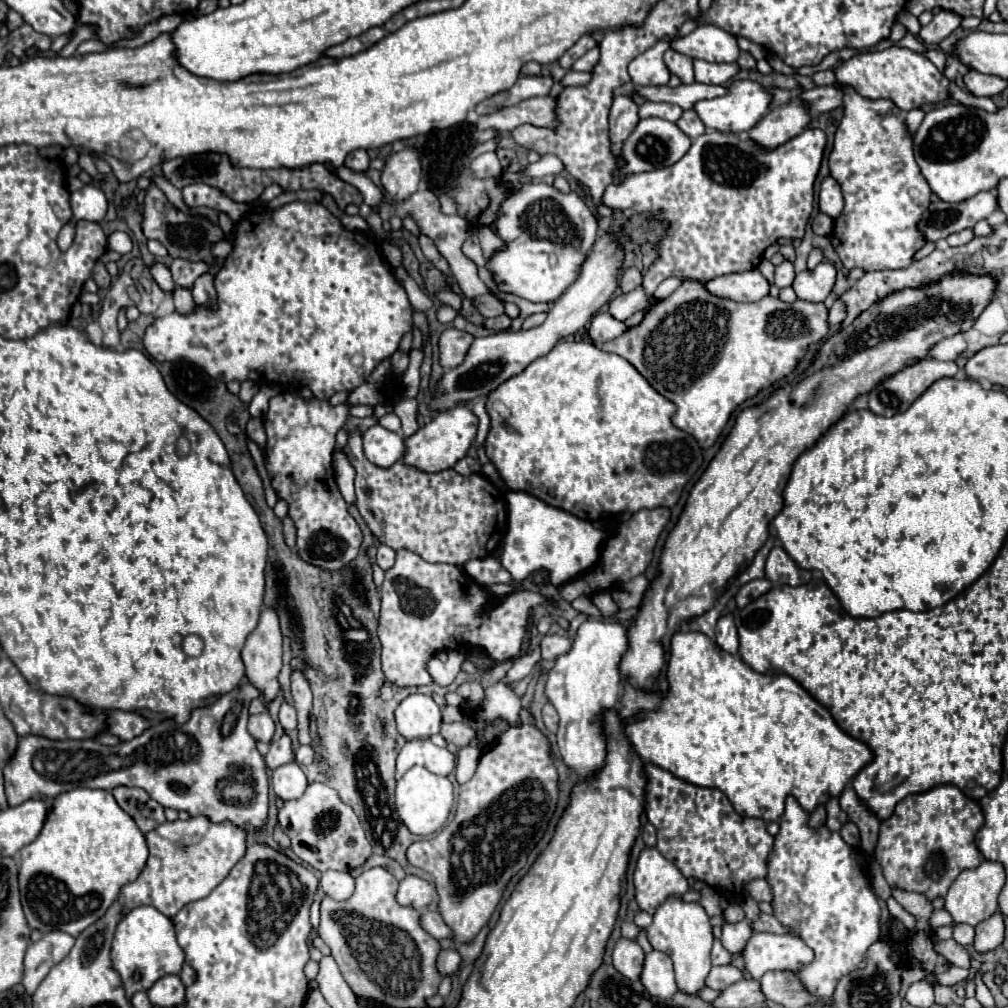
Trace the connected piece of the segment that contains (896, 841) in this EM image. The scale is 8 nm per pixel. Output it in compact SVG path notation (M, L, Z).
M936 786L928 792L906 796L896 804L894 814L880 822L880 836L874 848L874 856L880 862L884 878L890 884L890 888L918 892L924 894L928 900L942 898L960 872L978 868L980 862L984 860L974 842L974 836L982 824L984 824L984 812L976 800L966 798L962 790L958 790L956 786Z

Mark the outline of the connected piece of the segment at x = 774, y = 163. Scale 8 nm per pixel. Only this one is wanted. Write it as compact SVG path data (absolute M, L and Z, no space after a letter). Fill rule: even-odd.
M806 128L802 134L794 136L792 140L788 140L786 144L778 146L776 150L764 150L760 148L758 144L754 144L752 140L740 140L736 138L734 134L724 134L724 132L712 132L710 134L702 134L696 138L696 142L690 146L690 150L684 154L682 160L678 160L676 164L668 166L668 168L658 168L658 170L652 170L652 172L642 172L642 174L630 174L628 178L624 178L620 184L610 184L604 194L602 194L602 202L610 208L636 208L638 212L652 212L656 214L658 220L668 220L670 222L670 230L666 234L666 238L662 240L662 244L658 244L656 248L660 250L660 258L650 266L650 270L644 274L644 280L642 280L642 288L648 296L654 294L656 286L664 280L664 278L670 278L670 276L678 276L678 278L686 278L686 280L698 280L698 282L708 282L710 278L716 278L716 276L722 276L722 274L736 274L736 272L748 272L748 270L754 270L760 260L762 260L762 254L768 246L772 246L778 238L802 238L804 236L804 230L806 230L806 224L808 224L808 218L810 218L810 212L812 212L812 200L814 200L814 180L816 180L816 174L820 170L820 162L822 162L822 154L824 154L824 146L826 146L826 134L822 130L816 130L816 128Z

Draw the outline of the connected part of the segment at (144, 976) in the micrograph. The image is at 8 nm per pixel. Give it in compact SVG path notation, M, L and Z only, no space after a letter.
M150 906L134 908L118 922L112 940L110 958L112 958L112 968L120 974L128 1000L136 992L148 992L154 986L154 982L160 980L162 976L180 974L180 968L184 964L184 954L176 942L172 920Z

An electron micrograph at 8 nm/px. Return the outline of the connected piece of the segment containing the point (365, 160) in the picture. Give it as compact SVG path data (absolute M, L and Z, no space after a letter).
M354 150L344 162L344 166L354 170L354 172L366 172L368 164L370 164L370 158L368 158L368 154L364 150Z

